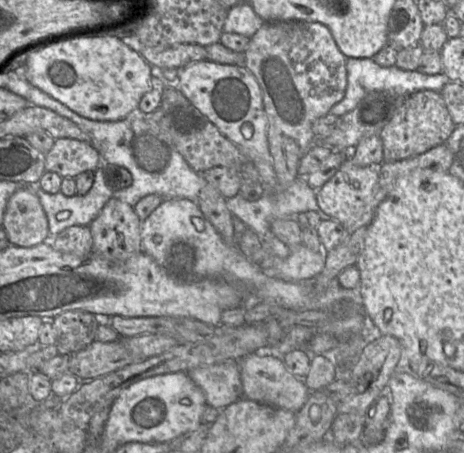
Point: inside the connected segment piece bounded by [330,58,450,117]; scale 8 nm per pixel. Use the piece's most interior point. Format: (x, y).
(364, 75)

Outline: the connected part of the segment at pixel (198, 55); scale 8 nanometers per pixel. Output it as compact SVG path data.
M180 44L169 48L141 46L141 56L160 69L182 69L190 64L206 60L206 47L197 44Z

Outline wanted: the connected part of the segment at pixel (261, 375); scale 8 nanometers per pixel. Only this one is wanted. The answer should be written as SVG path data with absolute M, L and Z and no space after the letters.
M251 353L237 361L239 362L243 396L245 398L295 413L304 406L311 391L302 379L288 371L282 359Z

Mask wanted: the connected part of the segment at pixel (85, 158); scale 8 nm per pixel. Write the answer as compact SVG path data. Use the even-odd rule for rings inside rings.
M59 138L46 154L45 170L56 172L63 178L75 179L84 172L95 171L102 163L101 155L90 143Z

